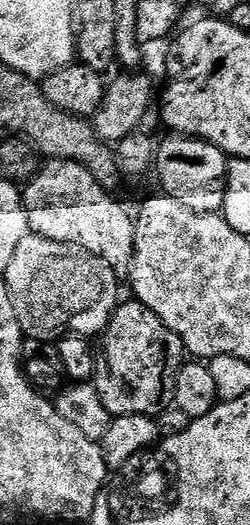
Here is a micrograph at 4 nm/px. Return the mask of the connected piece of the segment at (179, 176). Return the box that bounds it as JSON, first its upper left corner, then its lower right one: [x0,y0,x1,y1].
[156,134,226,213]

